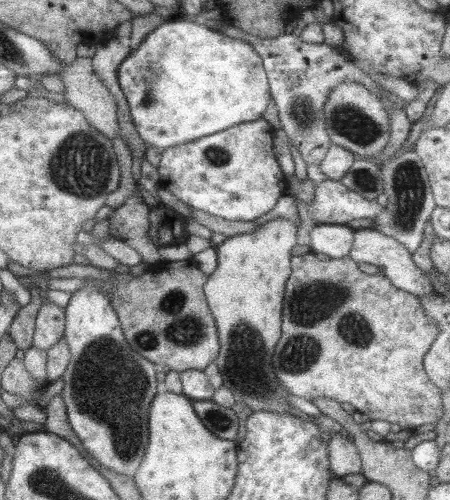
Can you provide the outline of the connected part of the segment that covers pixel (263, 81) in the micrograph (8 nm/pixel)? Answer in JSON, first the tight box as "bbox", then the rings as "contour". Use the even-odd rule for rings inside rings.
{"bbox":[118,17,272,151],"contour":[[[189,17],[164,21],[145,37],[138,50],[131,52],[118,66],[118,80],[130,107],[132,122],[148,146],[163,151],[241,122],[258,120],[268,108],[272,99],[269,78],[263,59],[252,44],[197,24]]]}

